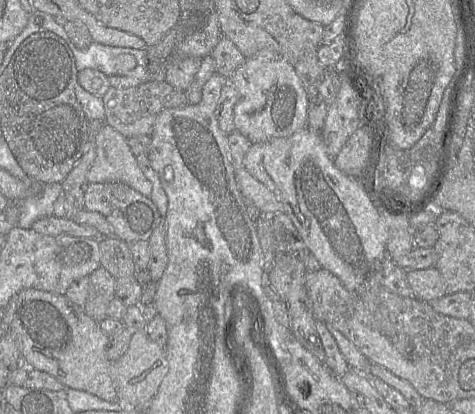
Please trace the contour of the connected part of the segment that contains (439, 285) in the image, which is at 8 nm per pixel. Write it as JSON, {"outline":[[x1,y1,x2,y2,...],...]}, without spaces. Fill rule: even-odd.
{"outline":[[437,268,407,270,406,277,419,300,432,302,447,294,445,281]]}

